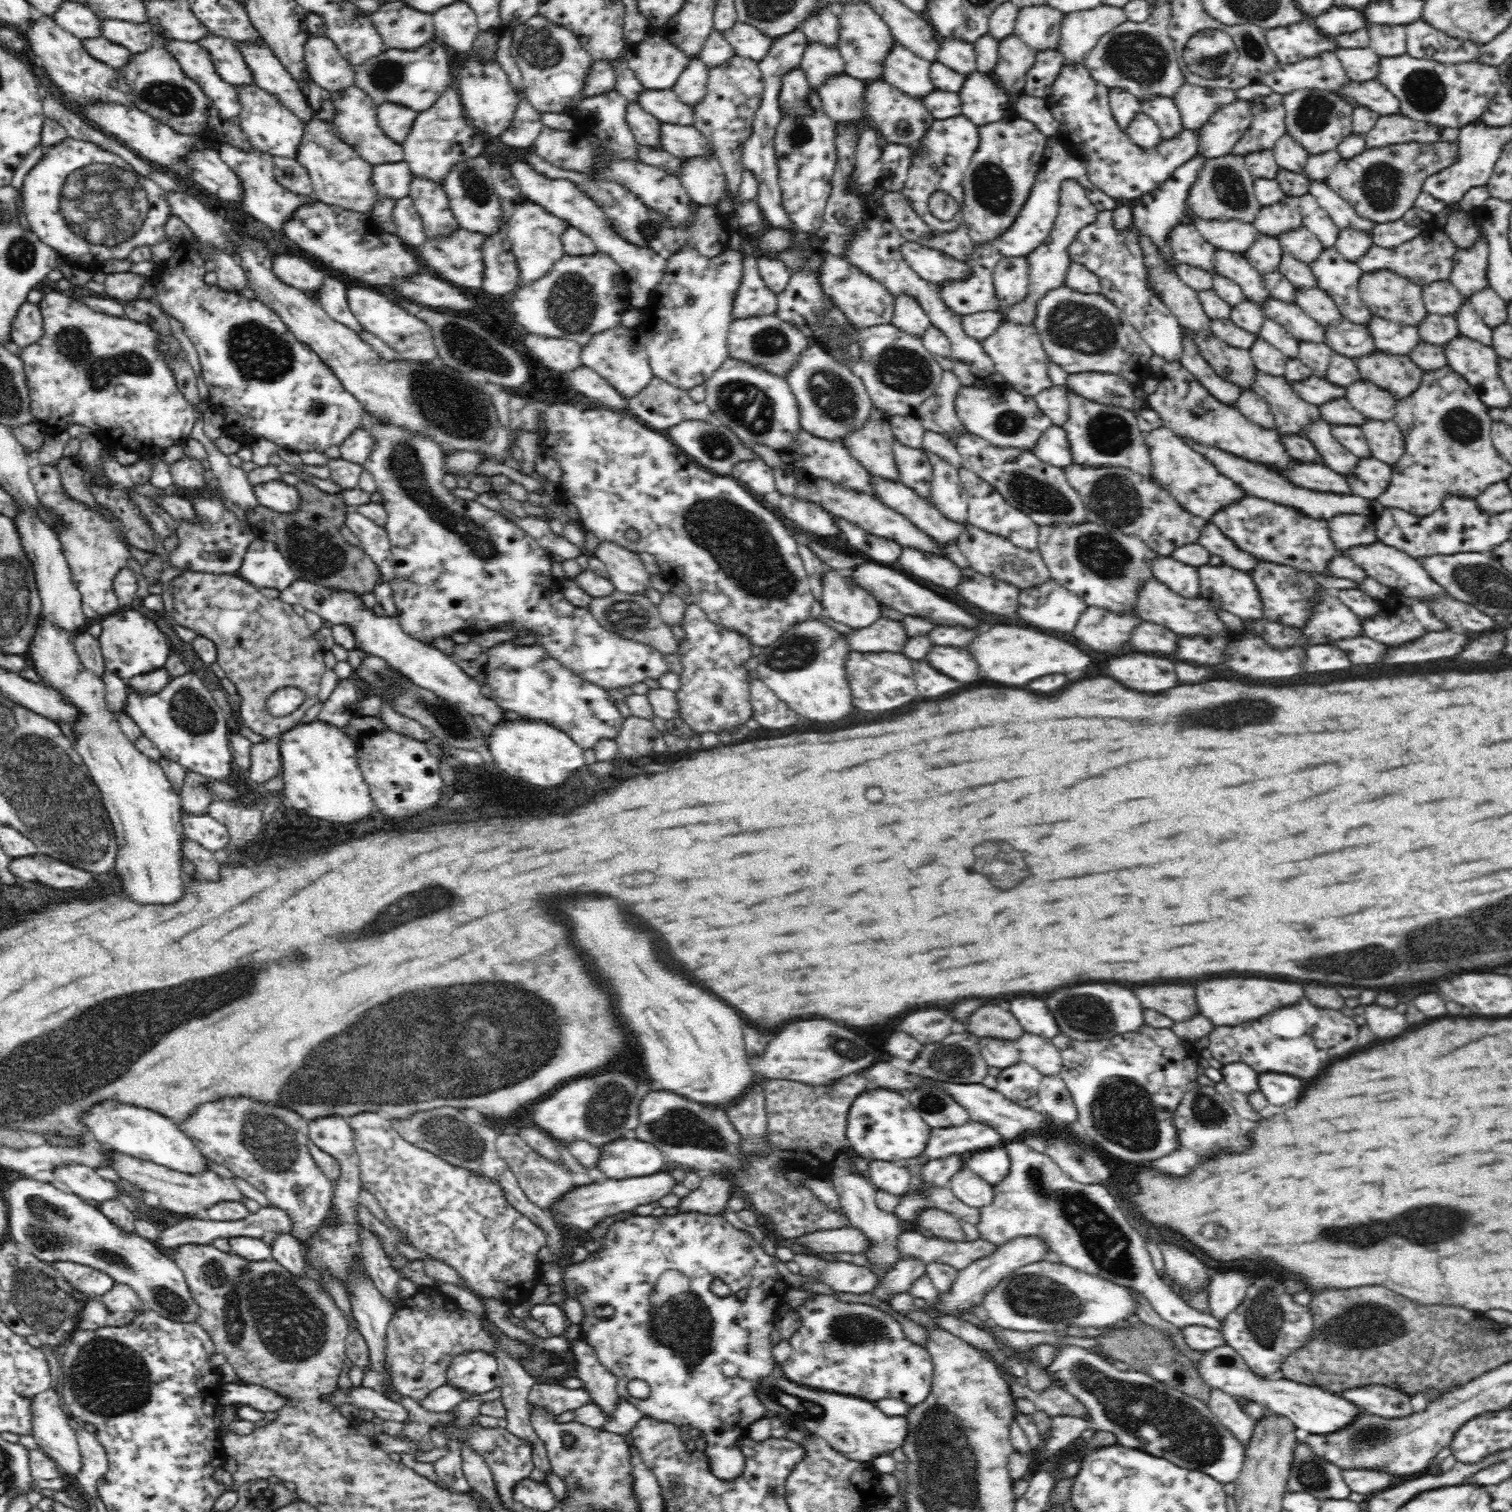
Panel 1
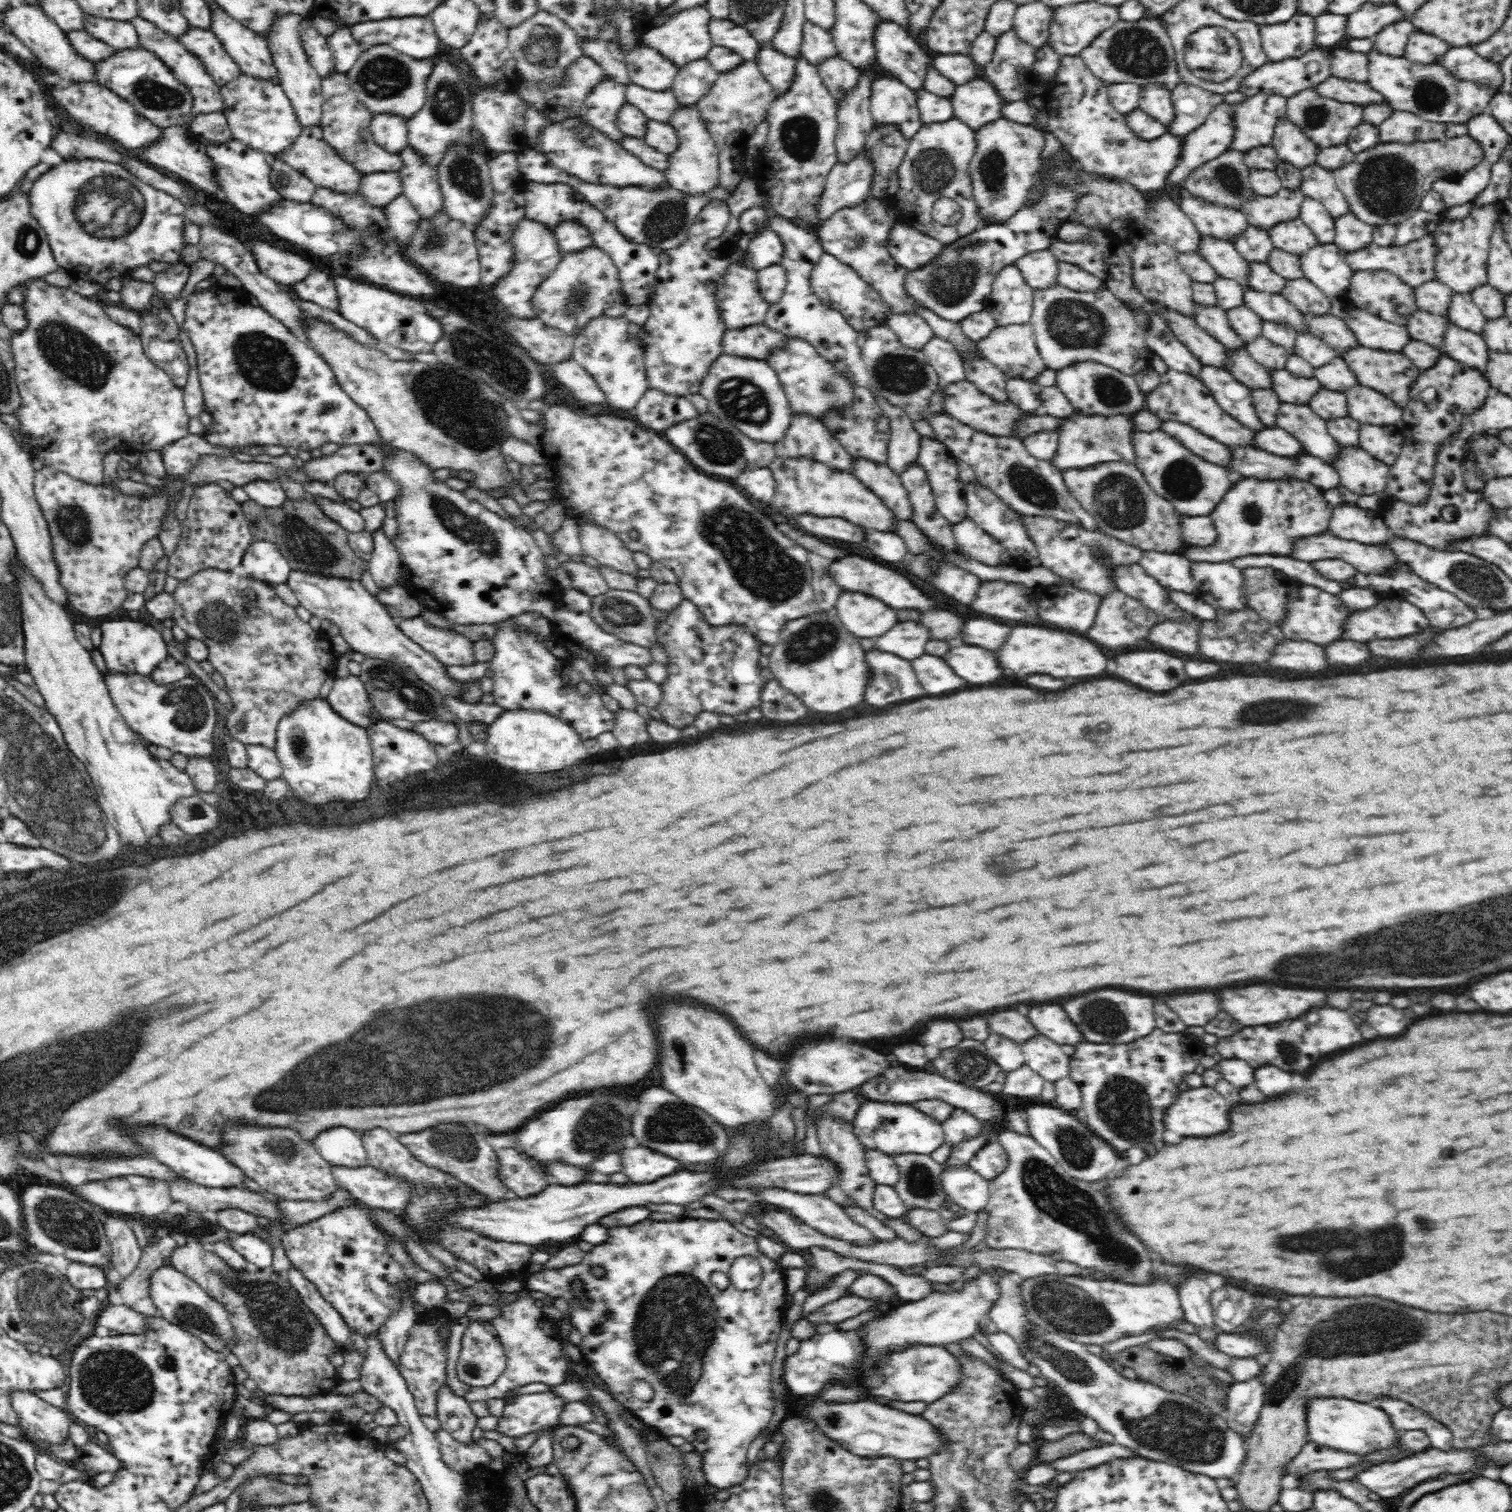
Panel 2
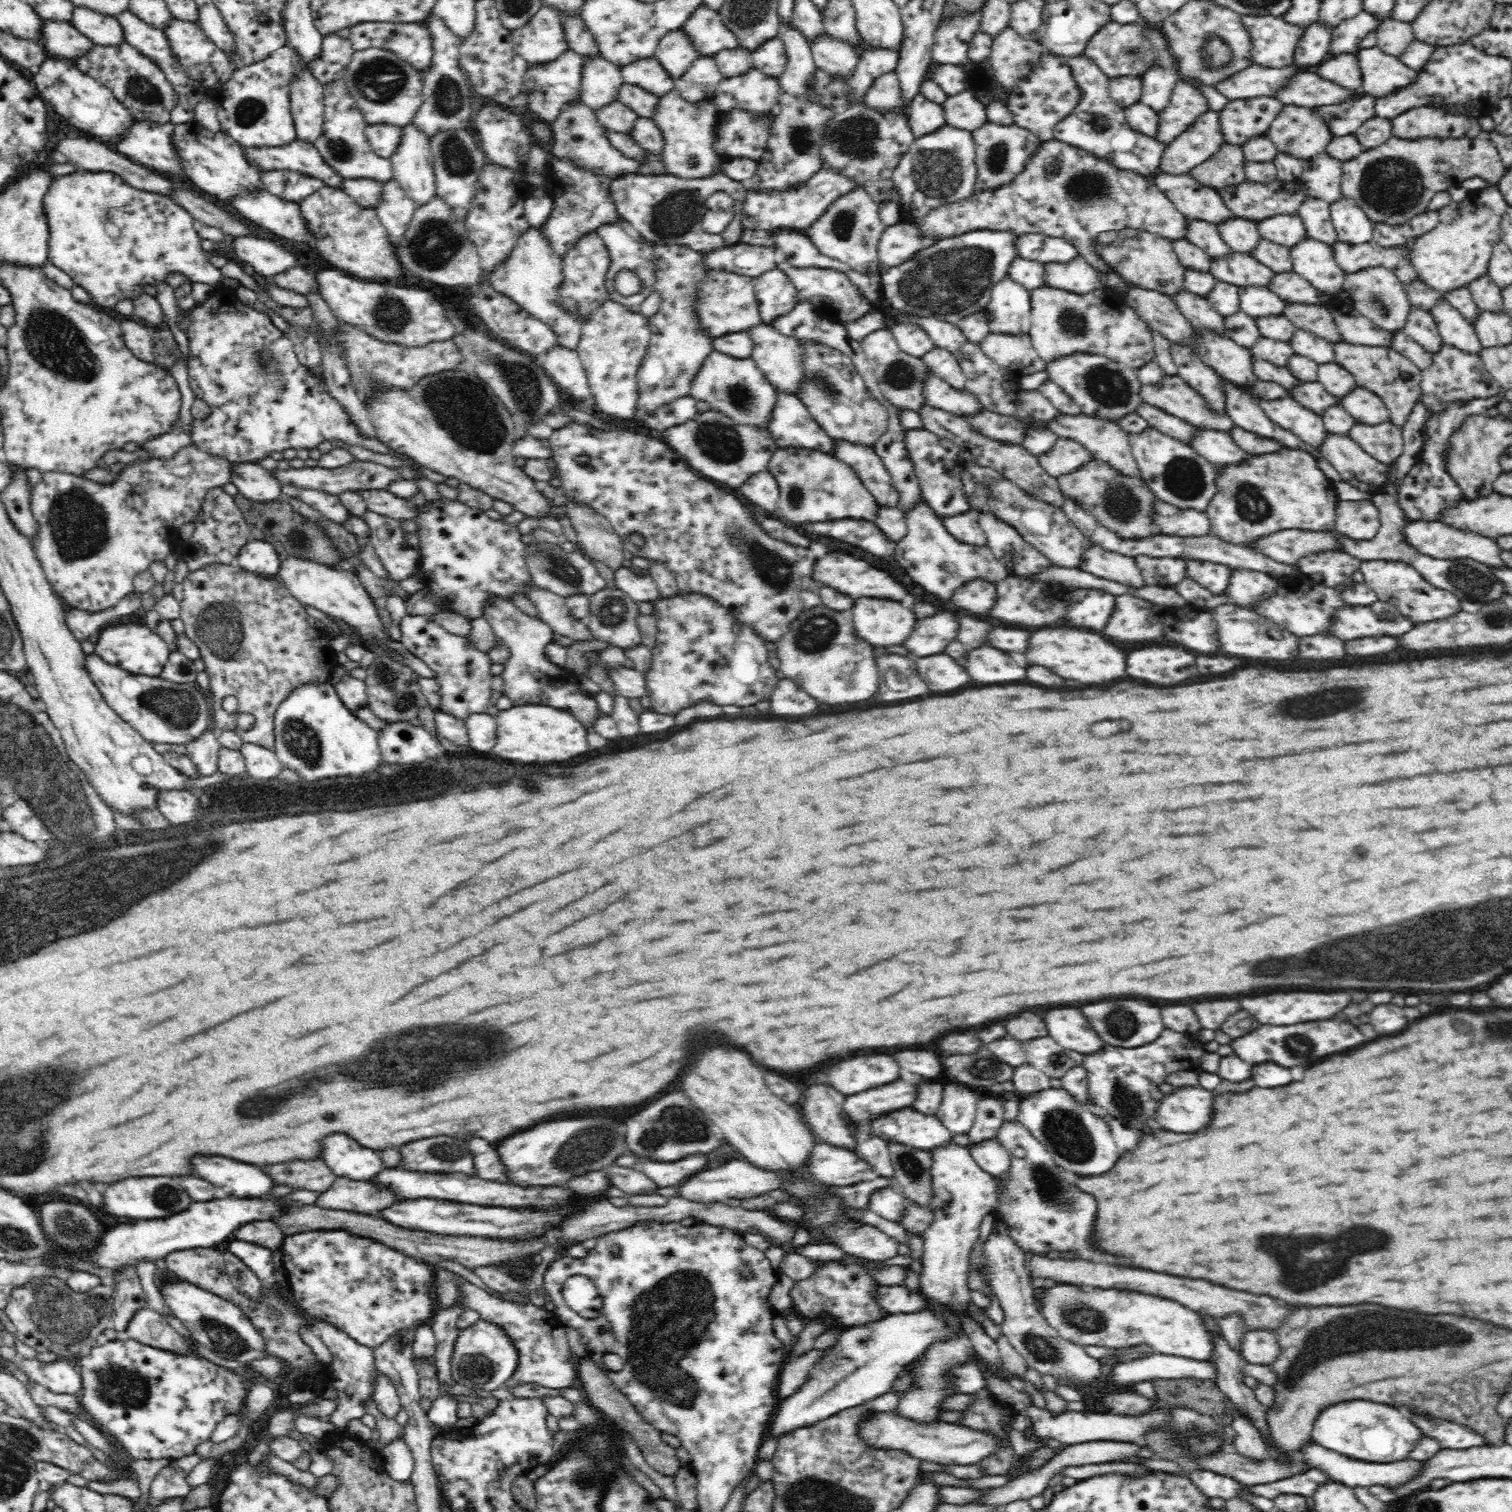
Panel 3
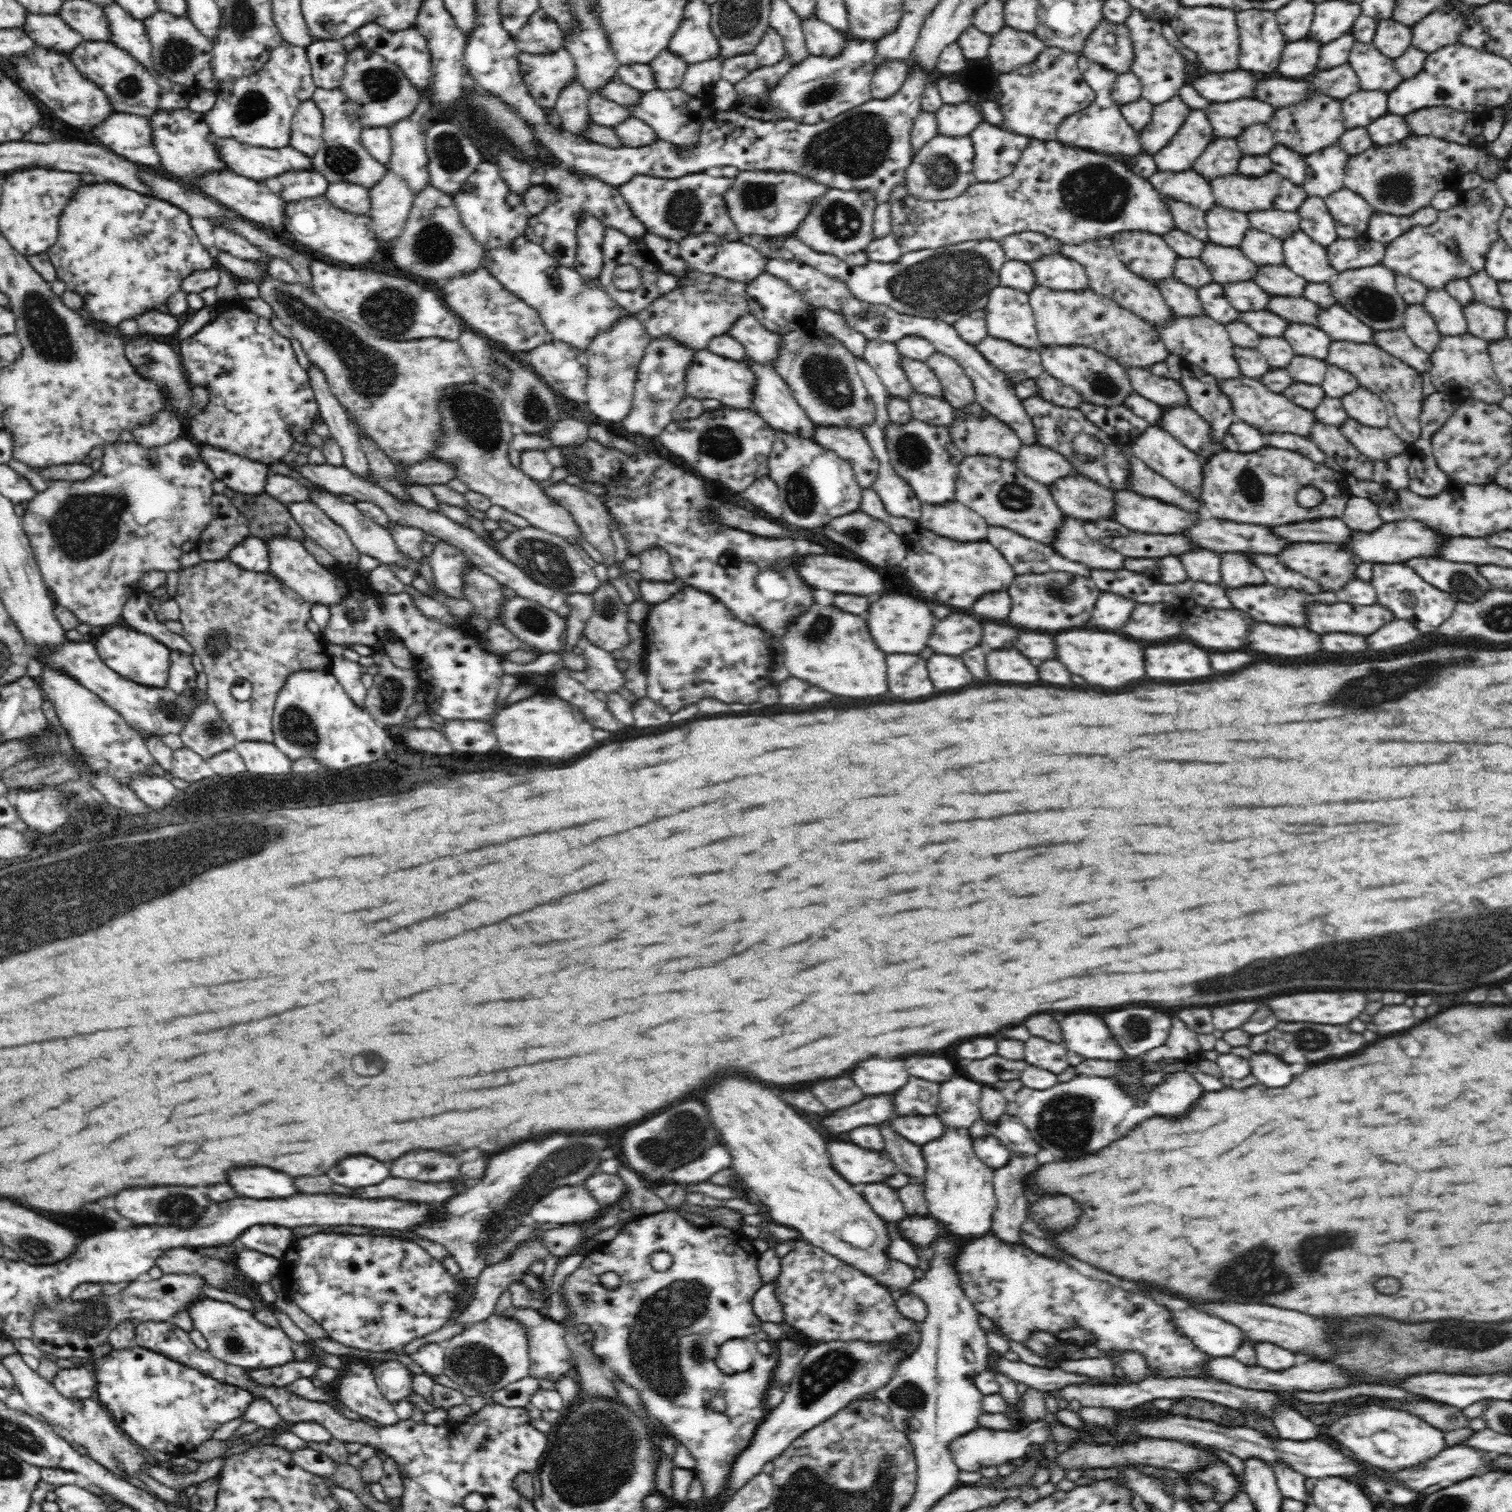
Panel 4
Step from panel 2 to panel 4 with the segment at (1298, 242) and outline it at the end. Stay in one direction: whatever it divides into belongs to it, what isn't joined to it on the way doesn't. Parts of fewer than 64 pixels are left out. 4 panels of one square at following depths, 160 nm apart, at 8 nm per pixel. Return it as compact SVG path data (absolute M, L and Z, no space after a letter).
M1260 210L1260 212L1248 214L1248 218L1252 229L1270 234L1283 242L1301 231L1297 211Z

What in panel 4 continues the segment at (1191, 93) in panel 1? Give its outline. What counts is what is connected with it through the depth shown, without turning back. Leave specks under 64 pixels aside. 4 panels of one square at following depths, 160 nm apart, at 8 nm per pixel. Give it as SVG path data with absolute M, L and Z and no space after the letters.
M1175 94L1161 105L1153 105L1152 120L1140 131L1140 141L1145 152L1152 155L1170 144L1170 140L1178 134L1192 109L1180 94Z

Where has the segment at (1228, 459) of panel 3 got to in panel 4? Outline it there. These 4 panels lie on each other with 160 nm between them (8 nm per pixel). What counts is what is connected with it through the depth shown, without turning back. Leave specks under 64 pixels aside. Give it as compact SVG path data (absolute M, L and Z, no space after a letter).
M1176 406L1165 412L1161 427L1173 434L1186 448L1209 459L1226 450L1223 442L1212 437L1212 427L1190 406Z

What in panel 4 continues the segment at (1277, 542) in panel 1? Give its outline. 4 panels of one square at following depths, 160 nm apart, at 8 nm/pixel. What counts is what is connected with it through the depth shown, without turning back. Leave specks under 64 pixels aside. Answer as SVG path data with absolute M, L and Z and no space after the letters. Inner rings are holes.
M1272 446L1248 454L1222 450L1206 460L1203 471L1202 504L1210 510L1212 518L1239 525L1251 524L1272 530L1276 526L1324 520L1322 516L1342 518L1344 506L1352 496L1342 471L1314 463L1294 451ZM1306 486L1315 488L1320 499L1312 508L1298 503L1297 494Z

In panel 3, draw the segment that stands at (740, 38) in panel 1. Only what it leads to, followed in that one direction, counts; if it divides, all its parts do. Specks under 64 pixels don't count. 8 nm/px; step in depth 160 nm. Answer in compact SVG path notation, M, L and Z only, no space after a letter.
M700 6L685 22L683 28L692 35L701 56L712 56L719 50L734 50L740 47L736 33L724 26L720 13Z

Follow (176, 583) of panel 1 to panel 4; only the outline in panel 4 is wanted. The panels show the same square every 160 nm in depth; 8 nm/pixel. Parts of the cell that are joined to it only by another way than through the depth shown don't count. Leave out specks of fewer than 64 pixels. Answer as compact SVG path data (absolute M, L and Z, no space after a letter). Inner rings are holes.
M228 559L201 561L182 568L173 598L181 608L179 620L183 624L183 638L190 642L204 666L203 672L207 676L207 701L218 709L220 718L237 742L272 744L273 712L278 694L281 693L286 681L295 673L329 673L332 667L332 657L327 652L329 646L323 643L319 633L314 634L306 627L308 620L312 619L313 604L306 602L274 574L250 572ZM241 679L250 682L253 688L246 702L238 702L230 693L230 688Z

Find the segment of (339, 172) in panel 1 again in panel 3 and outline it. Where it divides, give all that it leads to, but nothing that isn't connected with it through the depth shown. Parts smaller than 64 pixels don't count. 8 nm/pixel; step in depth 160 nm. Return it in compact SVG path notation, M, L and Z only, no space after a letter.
M297 138L289 145L276 146L273 149L244 147L244 150L251 160L259 163L264 172L290 170L338 189L342 189L347 180L322 157L315 143L308 140Z

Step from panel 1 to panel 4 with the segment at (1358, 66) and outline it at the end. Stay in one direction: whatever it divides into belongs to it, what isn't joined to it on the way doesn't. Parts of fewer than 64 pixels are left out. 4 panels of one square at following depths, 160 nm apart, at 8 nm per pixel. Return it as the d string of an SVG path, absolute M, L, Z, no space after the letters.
M1349 62L1329 69L1317 69L1308 79L1316 84L1324 94L1334 96L1338 100L1342 100L1342 98L1346 98L1349 94L1358 92L1361 89L1360 79Z

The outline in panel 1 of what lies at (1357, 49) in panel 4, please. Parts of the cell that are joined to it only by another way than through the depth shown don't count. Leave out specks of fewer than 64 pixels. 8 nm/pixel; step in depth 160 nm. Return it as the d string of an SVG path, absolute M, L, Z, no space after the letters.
M1407 52L1400 56L1381 57L1378 82L1401 100L1401 114L1438 127L1464 128L1478 120L1498 95L1501 75L1495 66L1482 62L1464 65L1443 65L1432 59L1412 58Z

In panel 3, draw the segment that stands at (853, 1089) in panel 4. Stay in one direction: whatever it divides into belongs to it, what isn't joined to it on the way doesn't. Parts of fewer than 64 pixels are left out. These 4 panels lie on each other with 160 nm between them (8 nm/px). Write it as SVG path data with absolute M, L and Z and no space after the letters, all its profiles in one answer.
M810 1086L804 1092L800 1112L817 1142L856 1153L856 1130L844 1112L844 1095L828 1086Z

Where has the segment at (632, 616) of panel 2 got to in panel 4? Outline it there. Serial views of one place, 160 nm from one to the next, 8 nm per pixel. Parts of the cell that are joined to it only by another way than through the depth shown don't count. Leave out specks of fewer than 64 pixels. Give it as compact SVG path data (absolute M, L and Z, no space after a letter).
M609 582L602 583L592 594L595 610L586 621L584 635L590 643L612 652L622 650L631 643L628 633L627 605Z

